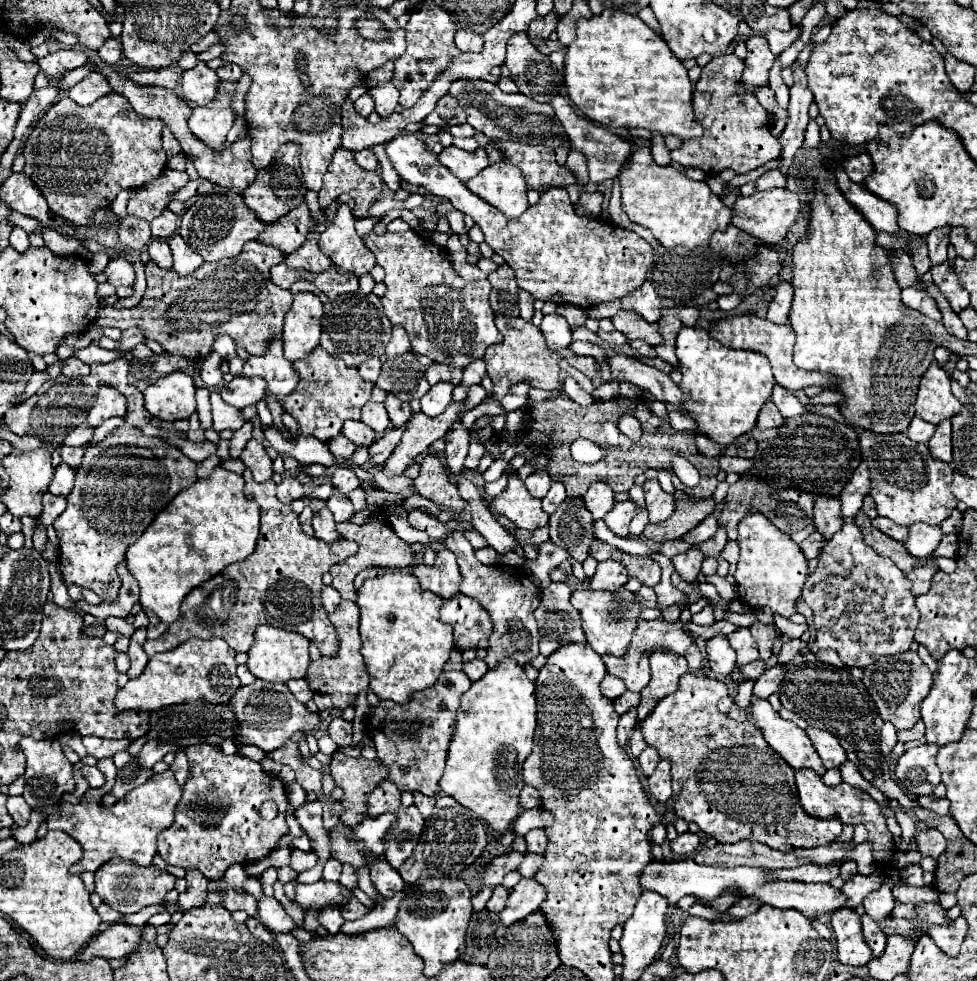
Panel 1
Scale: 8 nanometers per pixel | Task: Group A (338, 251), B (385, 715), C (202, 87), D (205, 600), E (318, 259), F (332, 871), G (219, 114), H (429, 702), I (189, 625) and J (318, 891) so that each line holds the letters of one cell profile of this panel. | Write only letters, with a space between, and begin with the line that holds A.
A
B H
C
D I
E
F
G
J

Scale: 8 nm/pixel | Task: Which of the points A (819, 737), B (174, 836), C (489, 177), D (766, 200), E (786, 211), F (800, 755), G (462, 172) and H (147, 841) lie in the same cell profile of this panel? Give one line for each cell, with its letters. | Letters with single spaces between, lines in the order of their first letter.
A
B
C
D E
F
G
H

